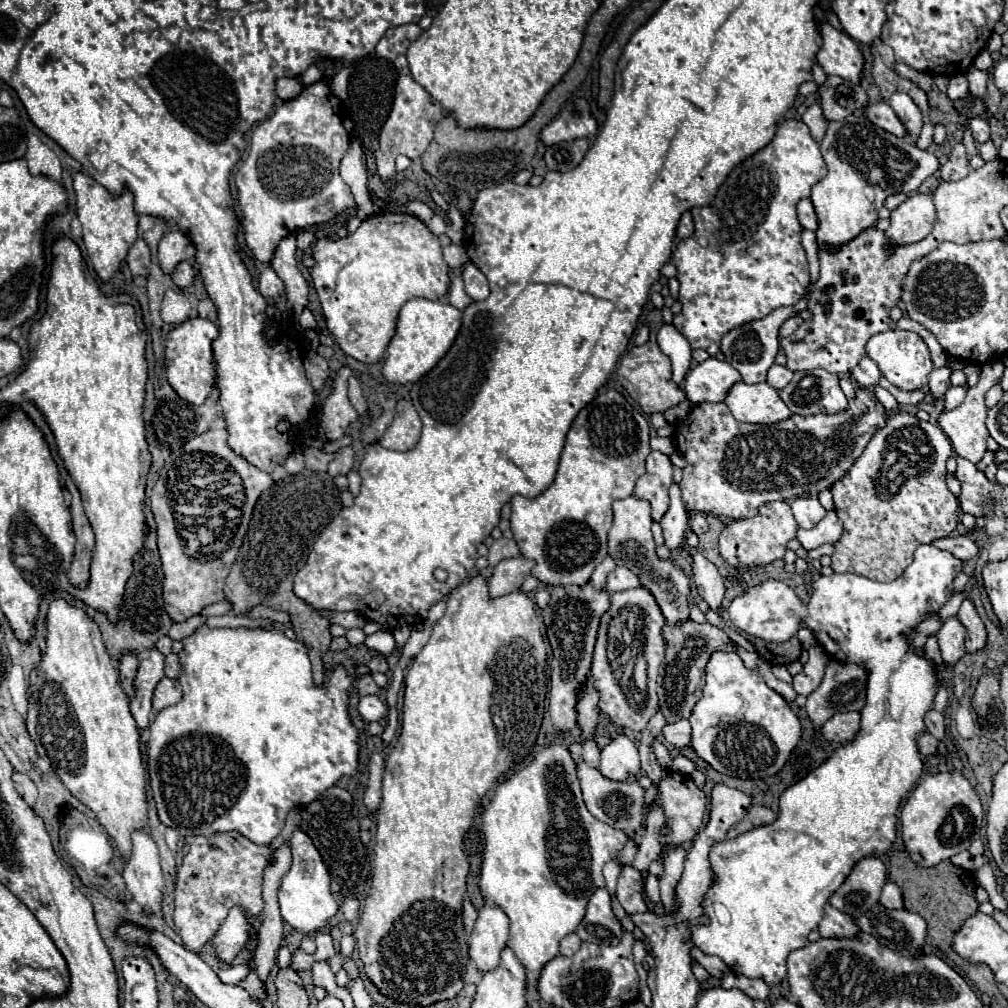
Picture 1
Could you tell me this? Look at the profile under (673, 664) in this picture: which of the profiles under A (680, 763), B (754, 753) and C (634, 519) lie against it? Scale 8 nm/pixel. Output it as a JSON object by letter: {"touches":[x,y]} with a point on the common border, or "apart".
{"A":"apart","B":{"touches":[703,676]},"C":{"touches":[678,624]}}

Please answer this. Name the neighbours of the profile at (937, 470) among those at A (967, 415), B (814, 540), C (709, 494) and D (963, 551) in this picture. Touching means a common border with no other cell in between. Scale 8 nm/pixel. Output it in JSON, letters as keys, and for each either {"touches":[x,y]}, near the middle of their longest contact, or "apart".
{"A":{"touches":[948,438]},"B":{"touches":[842,525]},"C":{"touches":[861,452]},"D":{"touches":[942,536]}}

